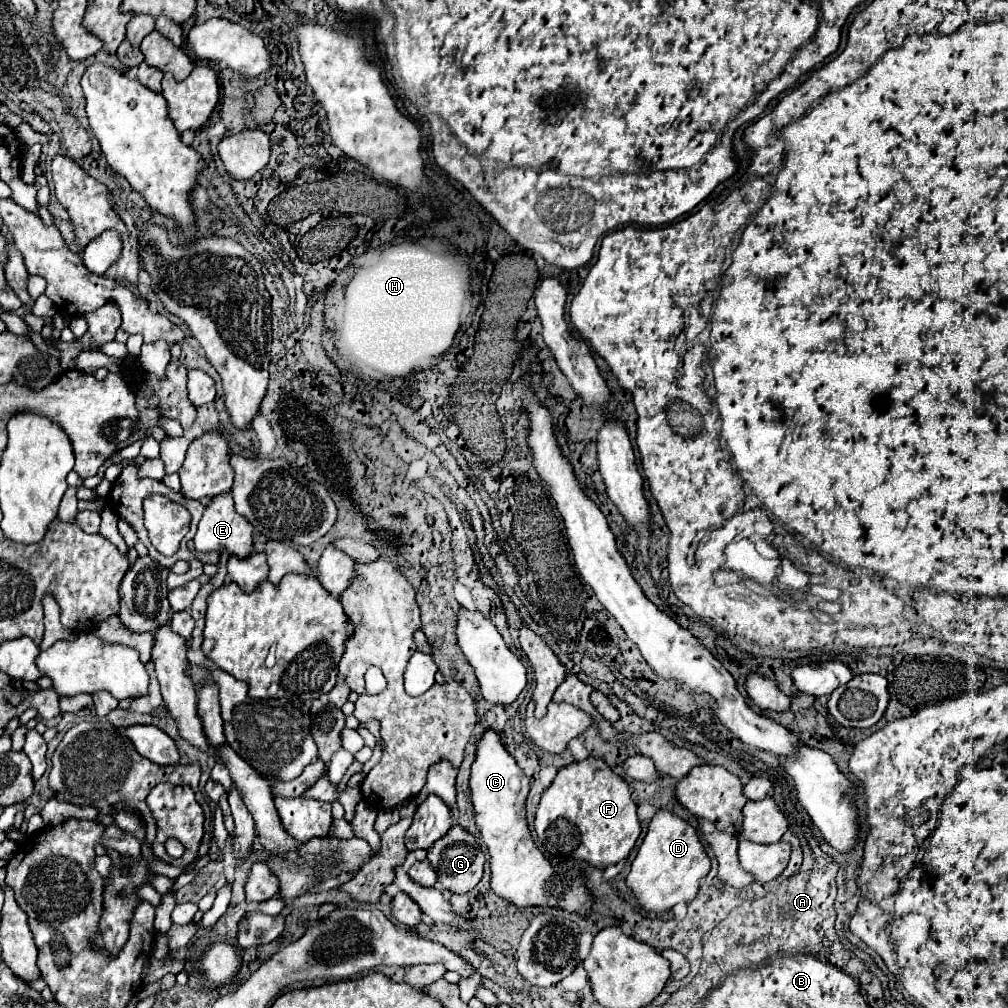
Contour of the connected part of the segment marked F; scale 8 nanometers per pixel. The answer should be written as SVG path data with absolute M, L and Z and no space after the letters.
M587 757L585 761L559 769L539 801L535 831L549 853L571 855L593 867L605 869L611 863L627 859L639 839L641 825L627 781L615 775L603 759Z

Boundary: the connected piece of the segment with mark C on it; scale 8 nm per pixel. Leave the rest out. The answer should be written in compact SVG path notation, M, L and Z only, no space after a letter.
M491 729L479 741L477 759L471 767L469 787L471 787L471 801L475 807L475 823L491 855L489 865L491 865L493 893L507 899L519 909L549 907L551 877L555 877L555 867L537 849L527 827L527 815L523 807L529 793L529 777L523 775L517 761L501 745L499 735Z

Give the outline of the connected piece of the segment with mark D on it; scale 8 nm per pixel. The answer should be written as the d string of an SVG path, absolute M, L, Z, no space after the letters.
M659 809L649 823L649 831L631 865L627 885L647 911L667 911L677 903L689 903L699 889L699 881L709 873L711 861L699 841L697 829L683 821L679 815Z

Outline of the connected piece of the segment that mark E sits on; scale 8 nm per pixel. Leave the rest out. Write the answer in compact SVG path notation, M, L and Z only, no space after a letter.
M221 493L205 507L193 541L195 549L201 553L229 551L237 557L247 557L253 549L251 533L253 527L235 511L231 493Z

